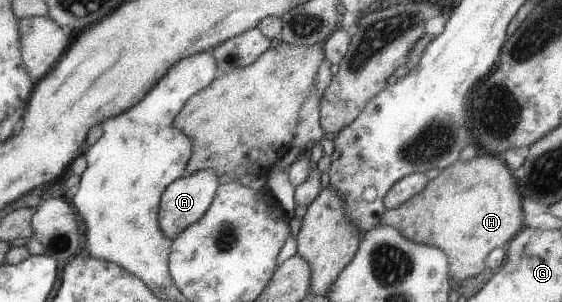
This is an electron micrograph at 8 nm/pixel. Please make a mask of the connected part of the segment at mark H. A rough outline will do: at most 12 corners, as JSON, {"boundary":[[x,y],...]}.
{"boundary":[[477,151],[381,226],[447,250],[469,279],[521,228],[509,170]]}

